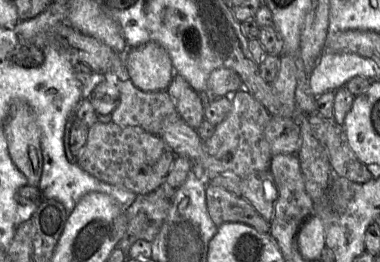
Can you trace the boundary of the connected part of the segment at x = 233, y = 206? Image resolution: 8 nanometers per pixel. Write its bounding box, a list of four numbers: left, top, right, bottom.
[204,177,270,233]

